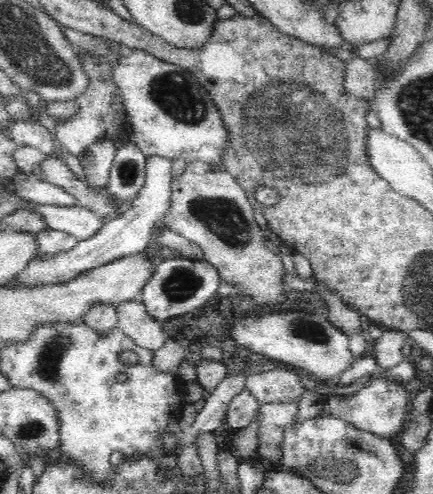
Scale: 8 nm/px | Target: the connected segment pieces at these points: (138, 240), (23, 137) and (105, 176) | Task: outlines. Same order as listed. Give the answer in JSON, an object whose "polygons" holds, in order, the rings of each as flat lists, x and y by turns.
{"polygons":[[[160,156,146,157,144,186,139,189,132,205,124,213,115,218,107,219,105,226,102,226,92,238,79,240,74,248,66,252,34,257,31,264,6,286,14,287,14,289,32,289,65,284,79,278,84,272,109,264,117,258,151,249,155,235,153,234,155,230,153,225,161,221,169,205,169,180,172,178,171,163,170,159]],[[13,121,9,126,9,137,17,144,38,148,46,155,54,151,54,140,50,130,38,121]],[[104,137,91,142,78,156,78,164,82,168,84,180,96,188,106,190,109,184,110,169,117,148,112,140]]]}

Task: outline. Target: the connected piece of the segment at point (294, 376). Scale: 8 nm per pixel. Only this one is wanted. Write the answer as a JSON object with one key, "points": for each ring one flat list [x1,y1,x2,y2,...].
{"points":[[274,368,249,375,243,380,243,388,258,405,299,401,306,388,299,370]]}

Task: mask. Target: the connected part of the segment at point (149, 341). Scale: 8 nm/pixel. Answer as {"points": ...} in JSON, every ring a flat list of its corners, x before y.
{"points":[[126,300,115,308,118,327,134,343,154,352,164,346,167,335,162,326,149,317,140,300]]}

